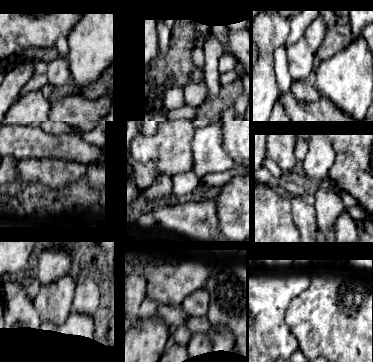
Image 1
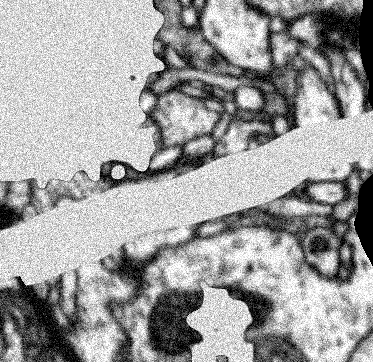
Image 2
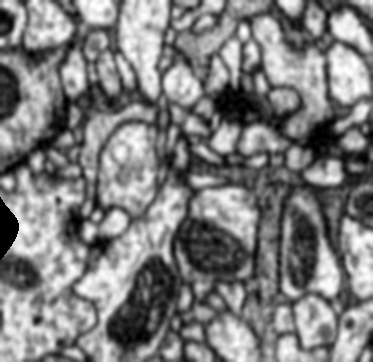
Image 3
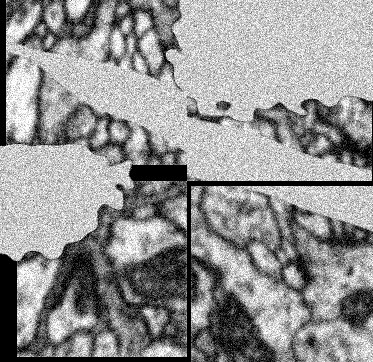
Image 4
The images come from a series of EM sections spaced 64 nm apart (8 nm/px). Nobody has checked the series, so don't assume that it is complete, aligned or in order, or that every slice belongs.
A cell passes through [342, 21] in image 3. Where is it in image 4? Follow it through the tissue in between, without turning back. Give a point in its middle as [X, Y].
[22, 21]

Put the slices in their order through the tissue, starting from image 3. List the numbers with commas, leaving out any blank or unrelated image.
3, 4, 1, 2

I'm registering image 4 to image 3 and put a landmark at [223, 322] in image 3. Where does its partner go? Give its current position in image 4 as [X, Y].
[174, 340]

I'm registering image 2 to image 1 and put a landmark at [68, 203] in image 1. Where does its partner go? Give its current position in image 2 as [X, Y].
[260, 234]

